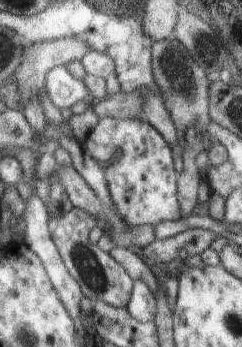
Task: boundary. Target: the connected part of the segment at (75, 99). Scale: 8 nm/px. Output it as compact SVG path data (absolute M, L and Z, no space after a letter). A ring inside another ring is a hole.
M65 66L54 68L49 73L47 88L49 96L62 109L73 109L77 103L86 102L86 99L92 95L90 86L84 81L74 77L70 69Z

